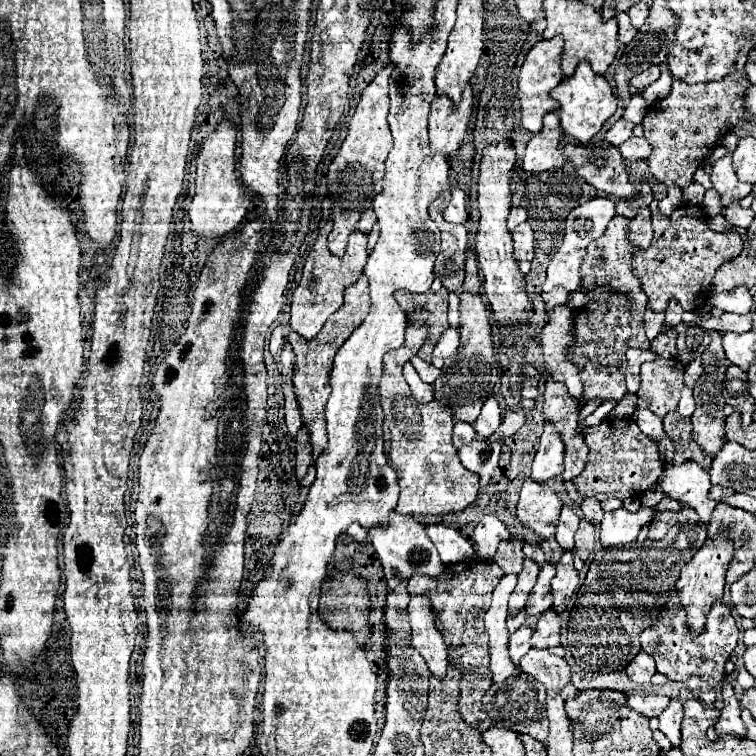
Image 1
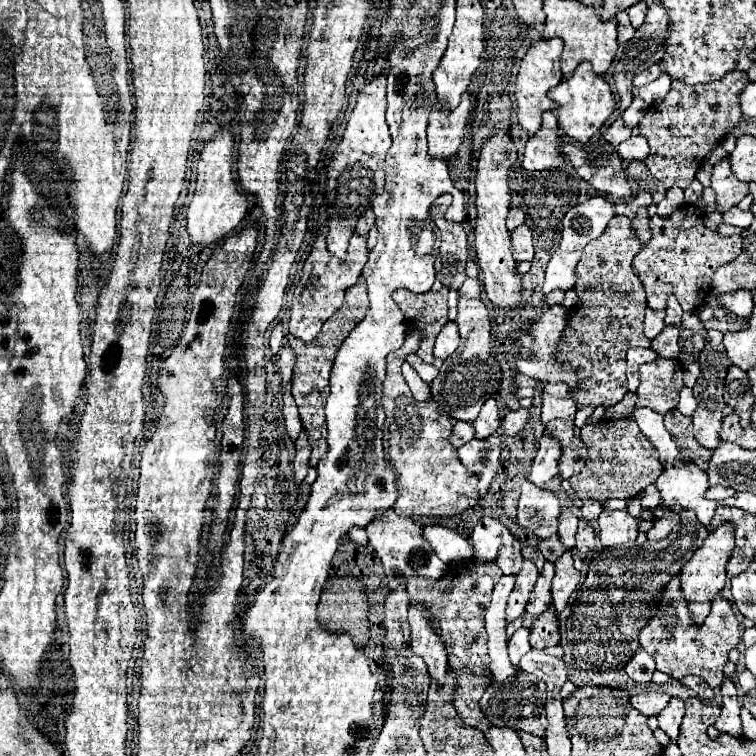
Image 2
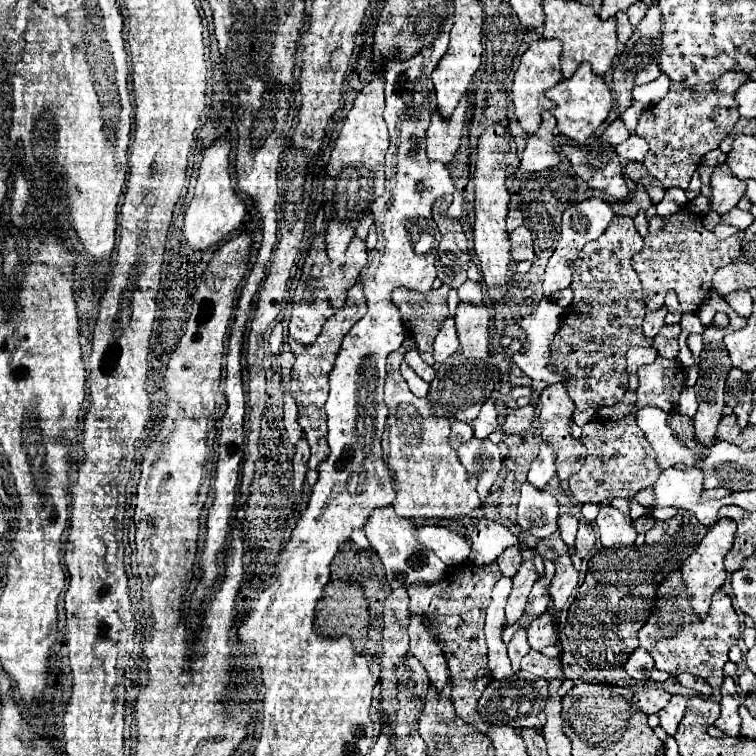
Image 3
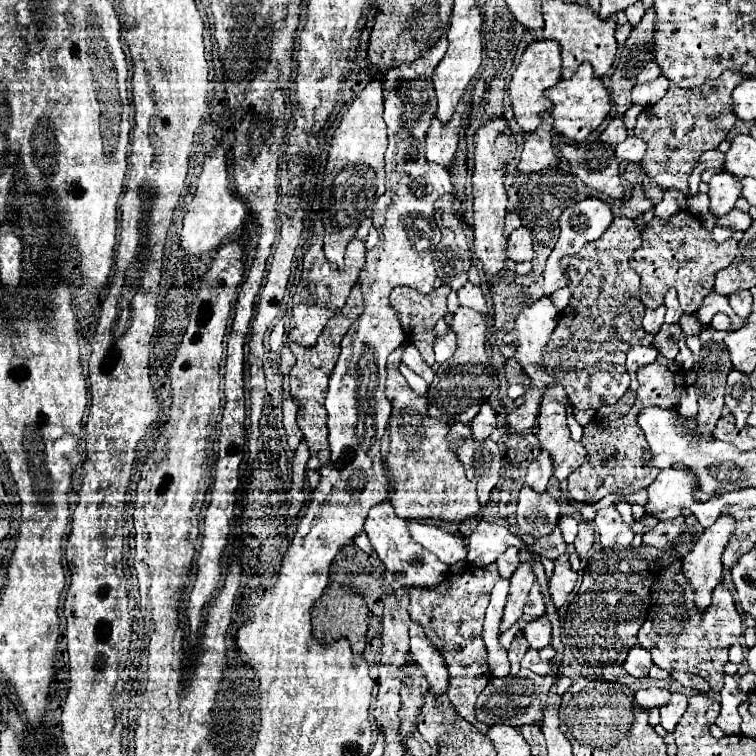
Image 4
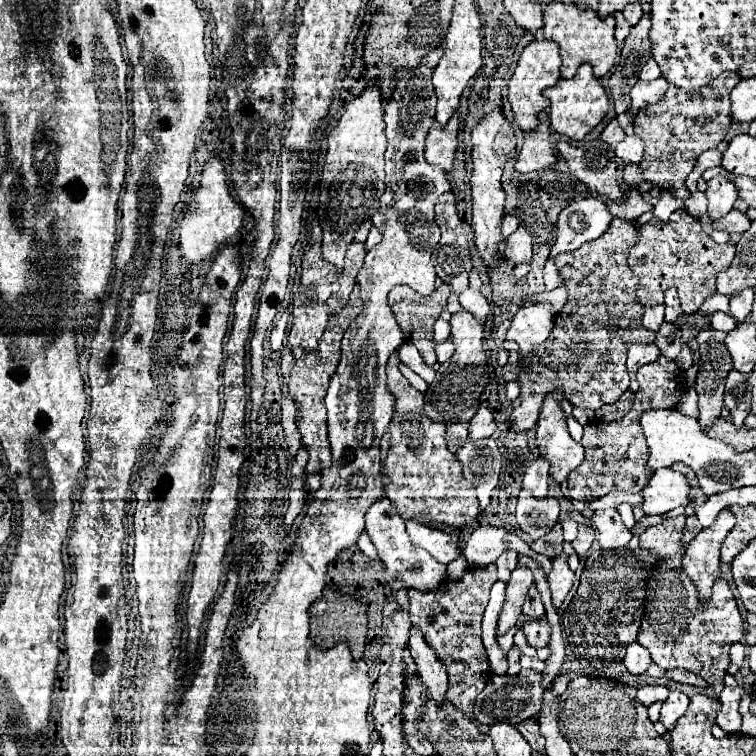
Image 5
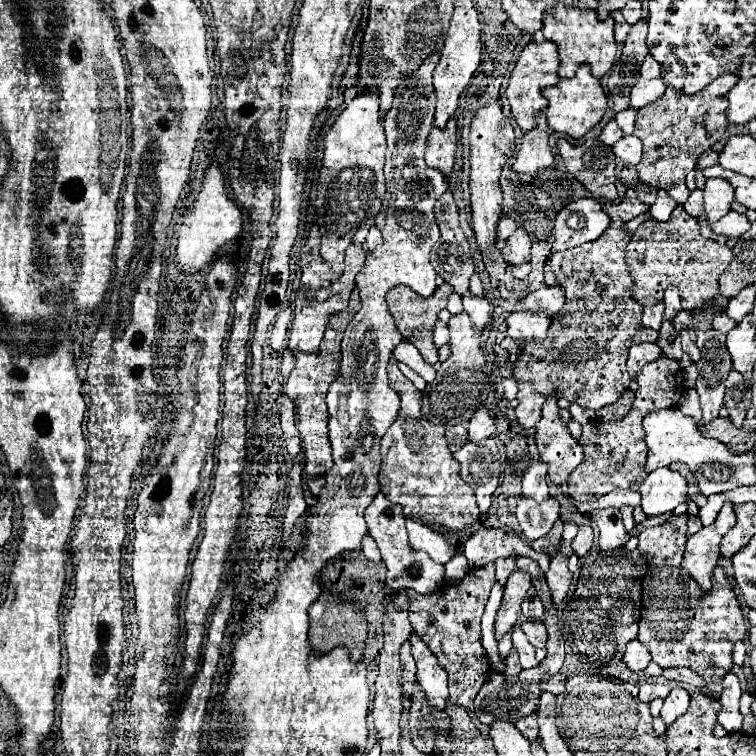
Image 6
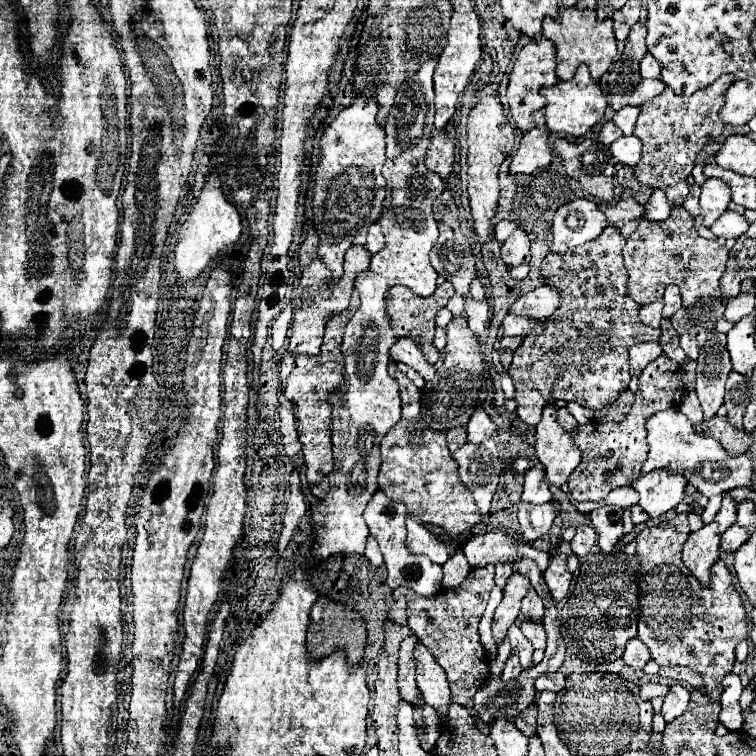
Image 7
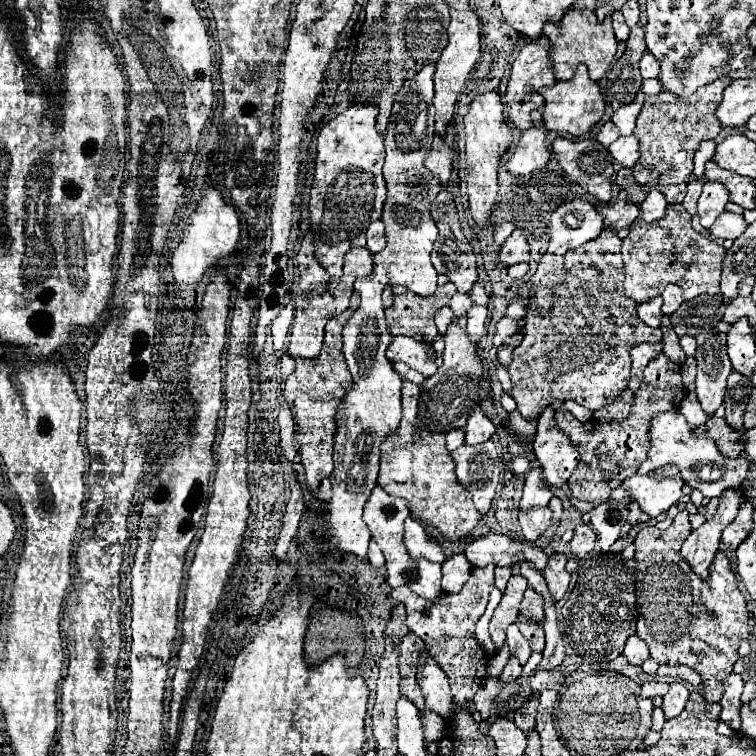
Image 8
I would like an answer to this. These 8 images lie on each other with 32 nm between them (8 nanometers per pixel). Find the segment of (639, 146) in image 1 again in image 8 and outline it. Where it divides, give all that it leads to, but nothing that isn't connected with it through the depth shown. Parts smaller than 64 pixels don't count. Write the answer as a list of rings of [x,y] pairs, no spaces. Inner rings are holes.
[[[620,136],[616,142],[610,144],[608,150],[618,164],[630,168],[638,158],[638,140],[636,136]]]

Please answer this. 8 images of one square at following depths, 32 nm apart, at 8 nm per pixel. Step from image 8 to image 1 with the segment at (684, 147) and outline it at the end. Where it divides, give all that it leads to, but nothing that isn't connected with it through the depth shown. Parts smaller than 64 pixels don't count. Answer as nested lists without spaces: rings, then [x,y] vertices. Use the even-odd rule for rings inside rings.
[[[732,72],[724,76],[724,80],[694,86],[674,80],[670,94],[650,108],[642,120],[644,136],[652,146],[648,158],[652,176],[666,186],[686,188],[692,182],[696,168],[702,166],[708,154],[720,144],[726,128],[734,128],[744,116],[742,96],[748,84],[746,72]]]

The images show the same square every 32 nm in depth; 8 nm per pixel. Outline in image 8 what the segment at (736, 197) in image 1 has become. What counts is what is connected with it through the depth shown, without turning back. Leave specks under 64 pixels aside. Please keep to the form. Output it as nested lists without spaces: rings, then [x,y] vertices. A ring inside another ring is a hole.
[[[706,180],[702,196],[698,200],[698,216],[700,224],[704,228],[710,228],[714,220],[724,212],[724,206],[728,202],[728,190],[714,180]]]

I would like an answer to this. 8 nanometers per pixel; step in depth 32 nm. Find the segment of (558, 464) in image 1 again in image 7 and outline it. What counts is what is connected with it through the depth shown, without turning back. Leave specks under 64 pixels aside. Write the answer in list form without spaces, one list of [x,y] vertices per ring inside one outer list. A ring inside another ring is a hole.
[[[536,464],[524,474],[522,500],[530,504],[546,504],[550,498],[552,498],[552,492],[548,490],[548,482],[544,480],[544,466]]]

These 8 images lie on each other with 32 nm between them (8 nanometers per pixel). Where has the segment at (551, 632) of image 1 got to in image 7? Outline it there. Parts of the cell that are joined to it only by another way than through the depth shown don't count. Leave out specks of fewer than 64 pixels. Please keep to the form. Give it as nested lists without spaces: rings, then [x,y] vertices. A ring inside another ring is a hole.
[[[522,622],[520,630],[532,642],[534,648],[538,648],[538,650],[546,648],[546,634],[544,634],[544,628],[540,622]]]

